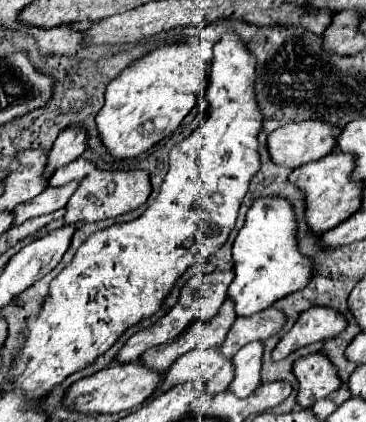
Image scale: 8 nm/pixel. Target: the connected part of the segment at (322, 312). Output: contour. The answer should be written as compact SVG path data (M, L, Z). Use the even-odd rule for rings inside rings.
M312 307L296 319L294 327L278 341L272 351L272 359L280 361L286 359L292 351L318 343L328 341L346 329L346 319L330 309L330 307Z

